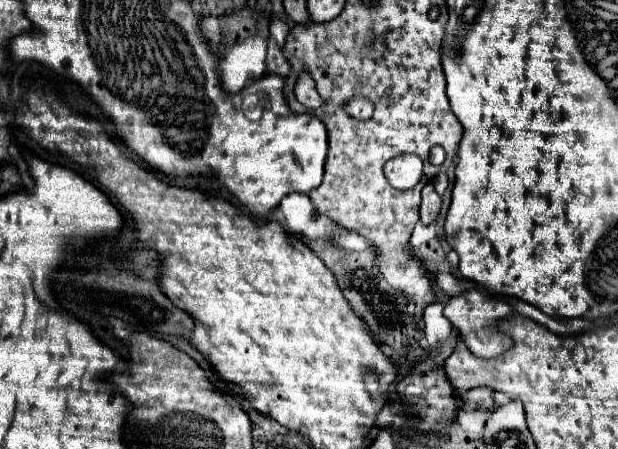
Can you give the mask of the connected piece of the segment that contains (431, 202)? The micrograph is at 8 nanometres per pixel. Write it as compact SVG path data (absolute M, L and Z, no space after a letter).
M428 183L428 185L422 189L422 205L420 205L422 225L432 225L432 223L438 219L440 207L442 207L442 197L434 191L432 183Z

